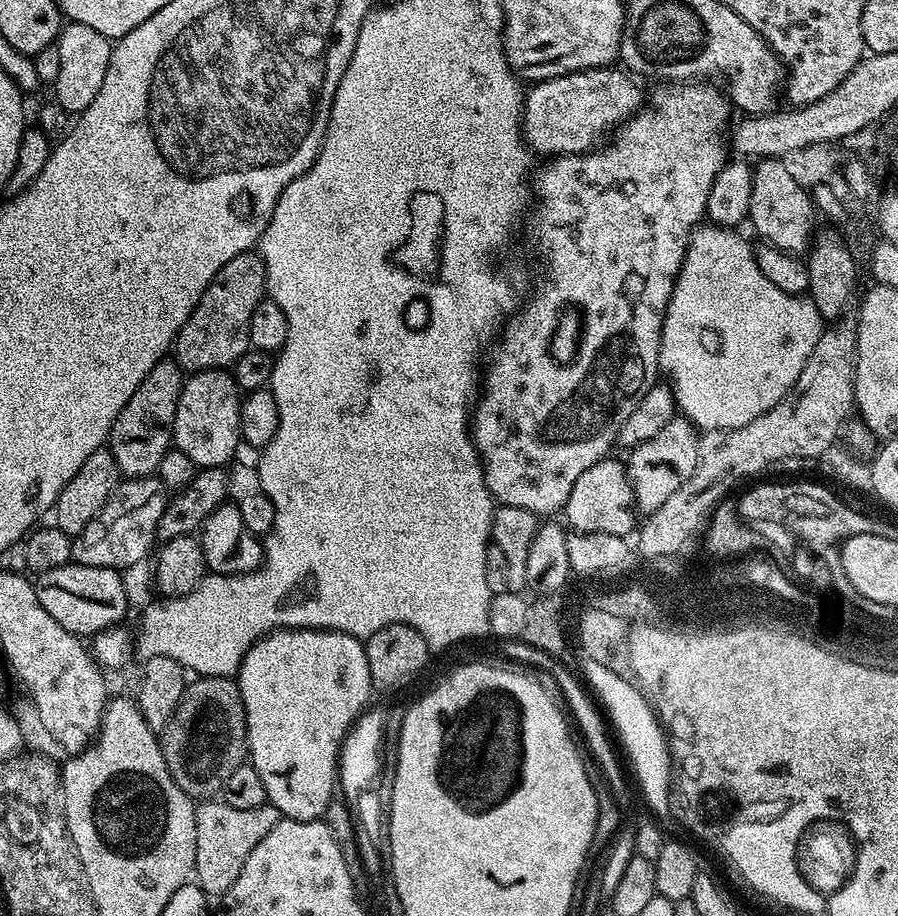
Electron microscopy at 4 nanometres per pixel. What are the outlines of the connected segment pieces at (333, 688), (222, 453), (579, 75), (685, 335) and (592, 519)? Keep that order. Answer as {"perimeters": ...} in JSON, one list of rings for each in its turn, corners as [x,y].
{"perimeters":[[[[278,628],[267,636],[261,636],[259,640],[250,646],[245,654],[244,661],[240,663],[238,673],[240,685],[240,697],[244,703],[244,721],[248,724],[248,750],[250,763],[254,770],[258,770],[258,778],[262,778],[262,786],[266,786],[268,795],[267,803],[277,808],[281,817],[289,820],[318,820],[323,817],[328,804],[334,798],[332,787],[336,784],[336,759],[340,756],[340,743],[345,743],[350,729],[356,719],[365,711],[368,703],[368,695],[374,689],[374,681],[370,674],[370,666],[366,662],[366,650],[364,644],[357,637],[345,632],[333,632],[330,628]]],[[[207,368],[201,372],[191,373],[185,379],[176,403],[172,427],[175,451],[186,454],[186,458],[196,463],[197,469],[227,465],[236,456],[234,455],[236,447],[241,447],[242,444],[241,399],[242,393],[236,387],[236,377],[231,371],[223,368]]],[[[616,66],[587,68],[533,83],[522,100],[525,145],[533,153],[541,152],[544,158],[591,152],[609,133],[640,111],[642,96],[640,100],[640,92],[633,83],[633,77]]],[[[708,222],[697,227],[688,237],[688,249],[684,251],[684,261],[680,267],[680,273],[676,275],[676,282],[672,286],[672,299],[664,308],[664,321],[660,327],[659,371],[663,375],[664,372],[668,375],[667,383],[676,398],[676,406],[682,413],[683,419],[689,420],[691,424],[696,425],[697,429],[709,432],[717,432],[719,428],[746,426],[746,422],[750,422],[753,416],[760,416],[775,406],[792,389],[798,374],[802,374],[802,366],[806,366],[806,358],[810,358],[814,346],[818,346],[818,338],[824,333],[826,327],[824,317],[814,306],[811,298],[786,294],[782,290],[778,290],[778,286],[774,286],[774,282],[766,279],[766,274],[762,274],[762,270],[758,270],[758,266],[754,262],[753,245],[748,245],[738,233],[739,231],[718,228],[715,224]]],[[[612,459],[599,460],[574,482],[574,490],[570,490],[570,498],[566,498],[562,509],[563,519],[572,532],[601,532],[625,538],[633,535],[638,516],[632,503],[632,487],[628,485],[625,465]]]]}

